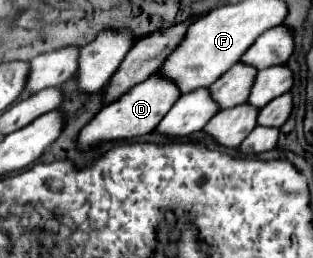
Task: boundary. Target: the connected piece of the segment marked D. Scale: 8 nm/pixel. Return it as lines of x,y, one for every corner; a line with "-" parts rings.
154,73
146,81
134,85
120,99
102,107
100,113
82,129
78,145
88,149
92,145
98,145
98,143
110,141
110,139
132,139
132,137
146,135
162,121
162,117
170,111
170,107
178,101
178,97
180,97
180,87
176,85
176,81
172,81
170,77
166,77
162,73

